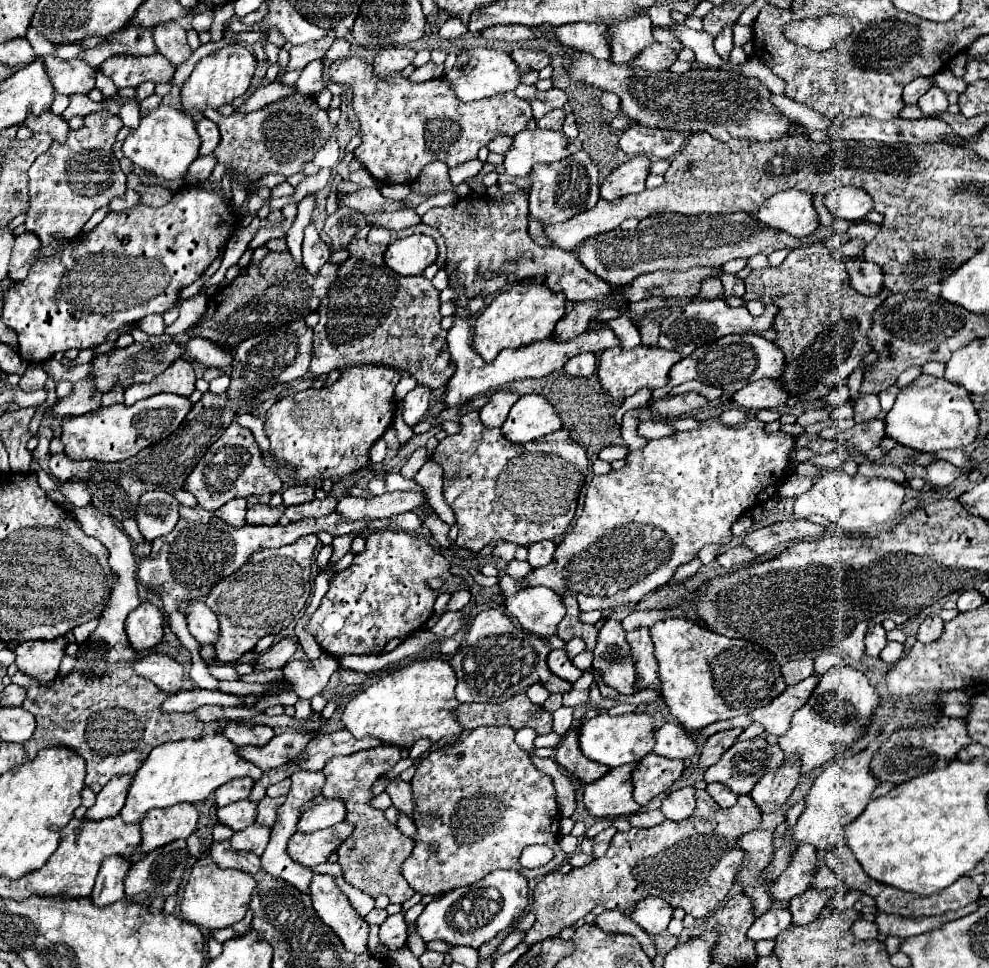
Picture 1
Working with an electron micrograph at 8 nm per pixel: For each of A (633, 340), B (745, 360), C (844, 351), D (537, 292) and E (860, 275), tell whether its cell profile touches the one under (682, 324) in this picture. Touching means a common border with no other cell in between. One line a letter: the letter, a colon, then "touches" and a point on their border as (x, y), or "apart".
A: apart
B: touches (722, 336)
C: touches (776, 314)
D: apart
E: apart

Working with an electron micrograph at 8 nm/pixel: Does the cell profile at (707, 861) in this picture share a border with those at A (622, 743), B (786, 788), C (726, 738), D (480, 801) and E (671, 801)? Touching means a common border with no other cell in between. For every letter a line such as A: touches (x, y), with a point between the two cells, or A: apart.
A: apart
B: touches (755, 804)
C: apart
D: touches (548, 872)
E: touches (689, 815)

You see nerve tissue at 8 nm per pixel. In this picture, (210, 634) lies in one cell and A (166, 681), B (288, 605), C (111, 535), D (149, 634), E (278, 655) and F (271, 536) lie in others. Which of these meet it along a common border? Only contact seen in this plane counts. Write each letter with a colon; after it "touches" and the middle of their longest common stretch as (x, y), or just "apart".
A: apart
B: touches (217, 620)
C: apart
D: apart
E: apart
F: touches (190, 632)

